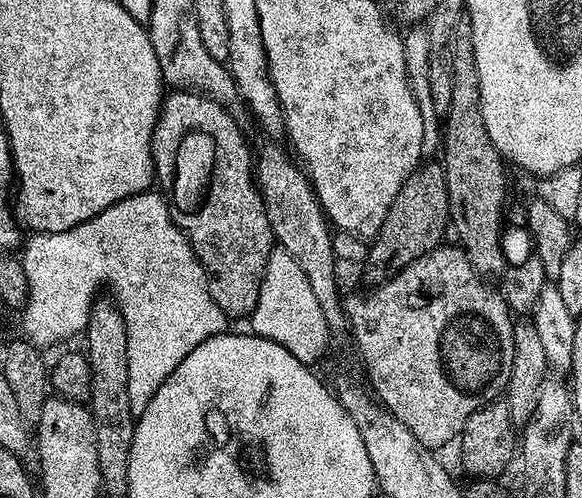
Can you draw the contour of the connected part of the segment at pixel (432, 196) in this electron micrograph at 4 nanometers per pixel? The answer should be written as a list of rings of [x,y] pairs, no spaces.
[[[420,163],[405,178],[397,198],[393,198],[393,206],[389,206],[389,214],[385,214],[385,222],[373,237],[375,245],[372,243],[367,249],[361,269],[367,275],[368,285],[378,286],[384,280],[392,280],[405,266],[444,243],[443,235],[449,232],[451,222],[447,175],[442,163],[427,163]]]

